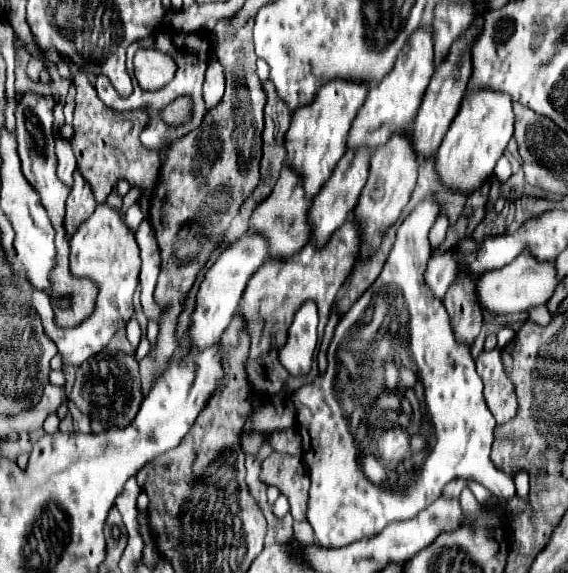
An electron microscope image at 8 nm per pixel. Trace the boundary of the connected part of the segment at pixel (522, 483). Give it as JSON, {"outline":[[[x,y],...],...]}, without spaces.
{"outline":[[[522,470],[517,473],[514,479],[517,495],[521,498],[527,498],[529,494],[529,474]]]}

